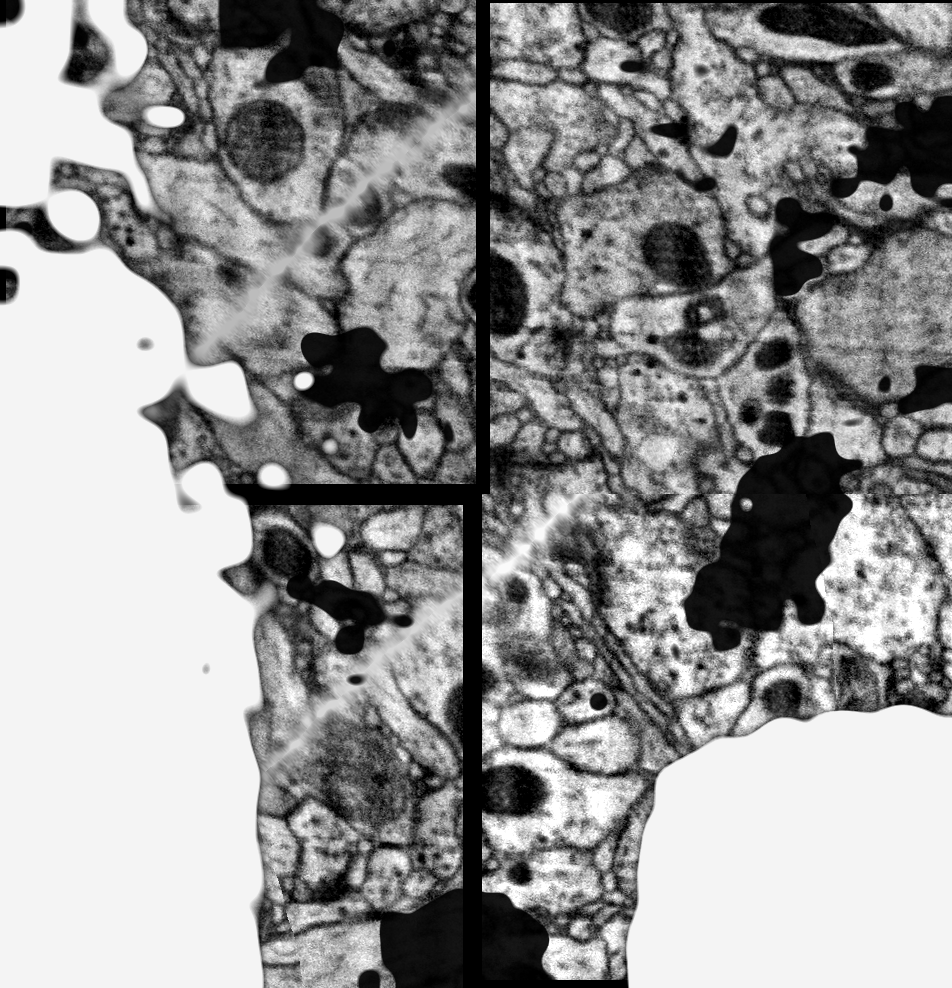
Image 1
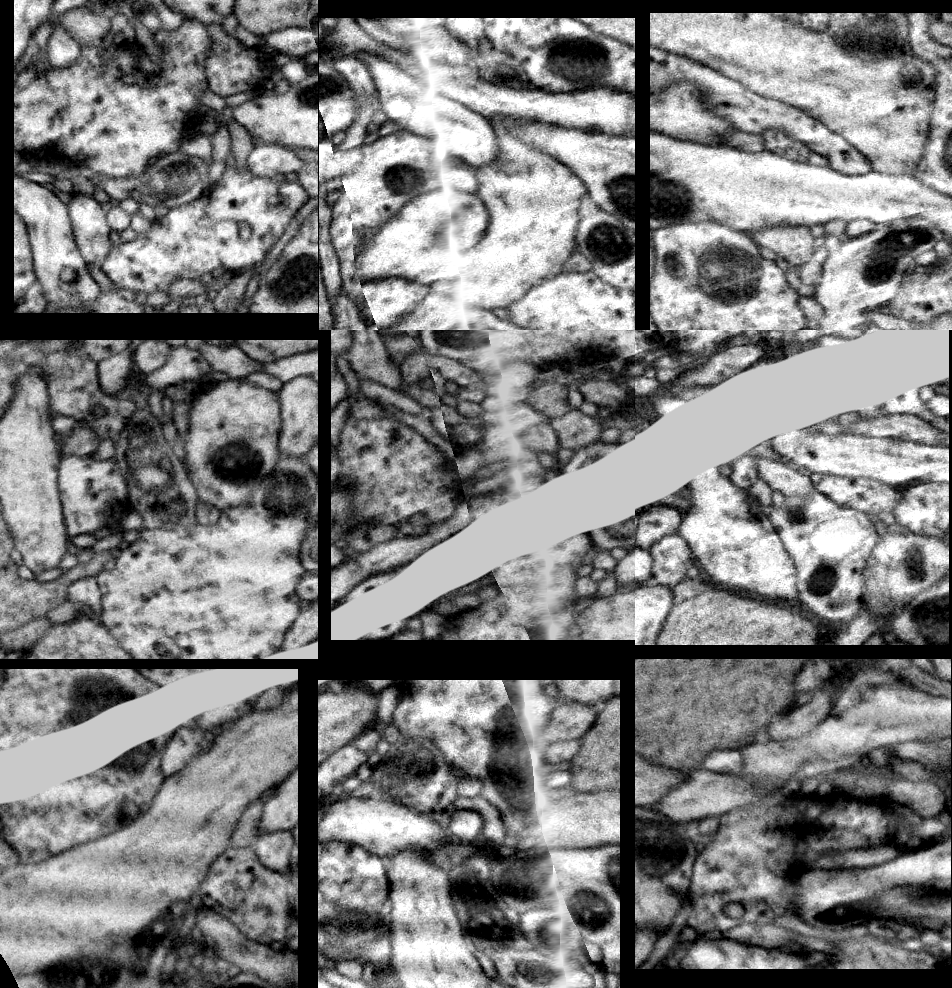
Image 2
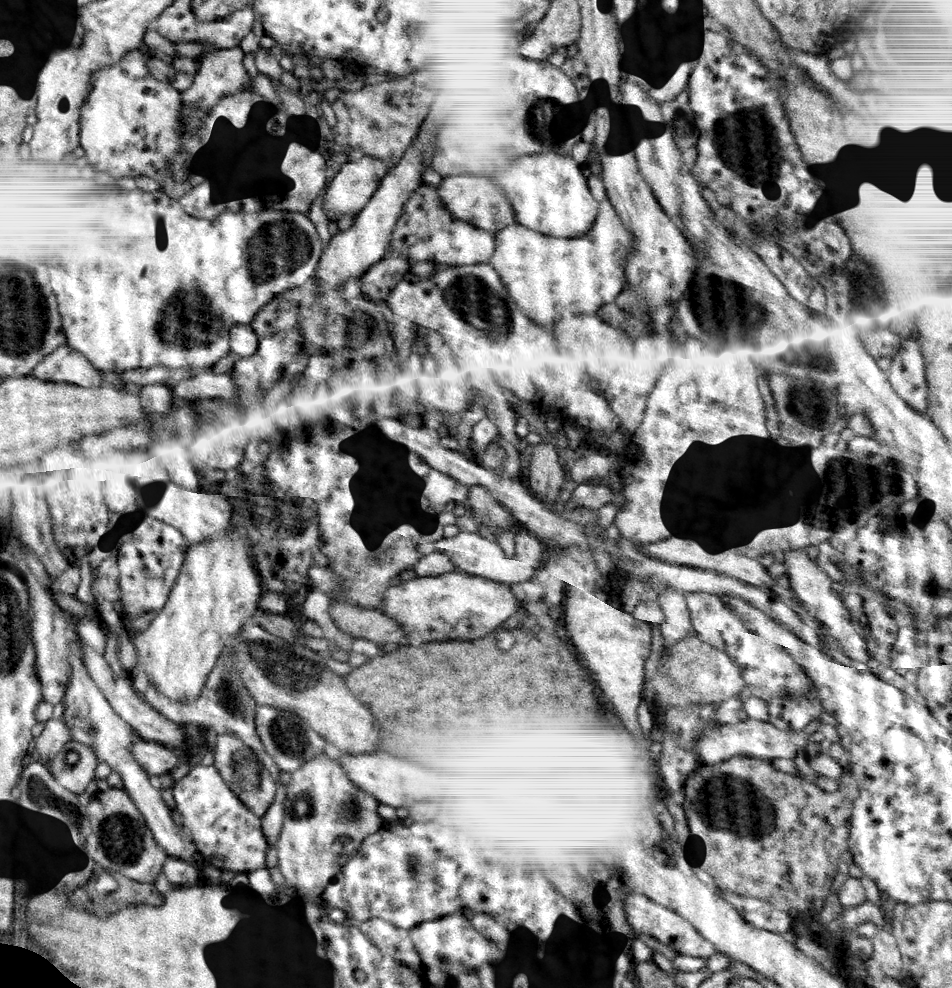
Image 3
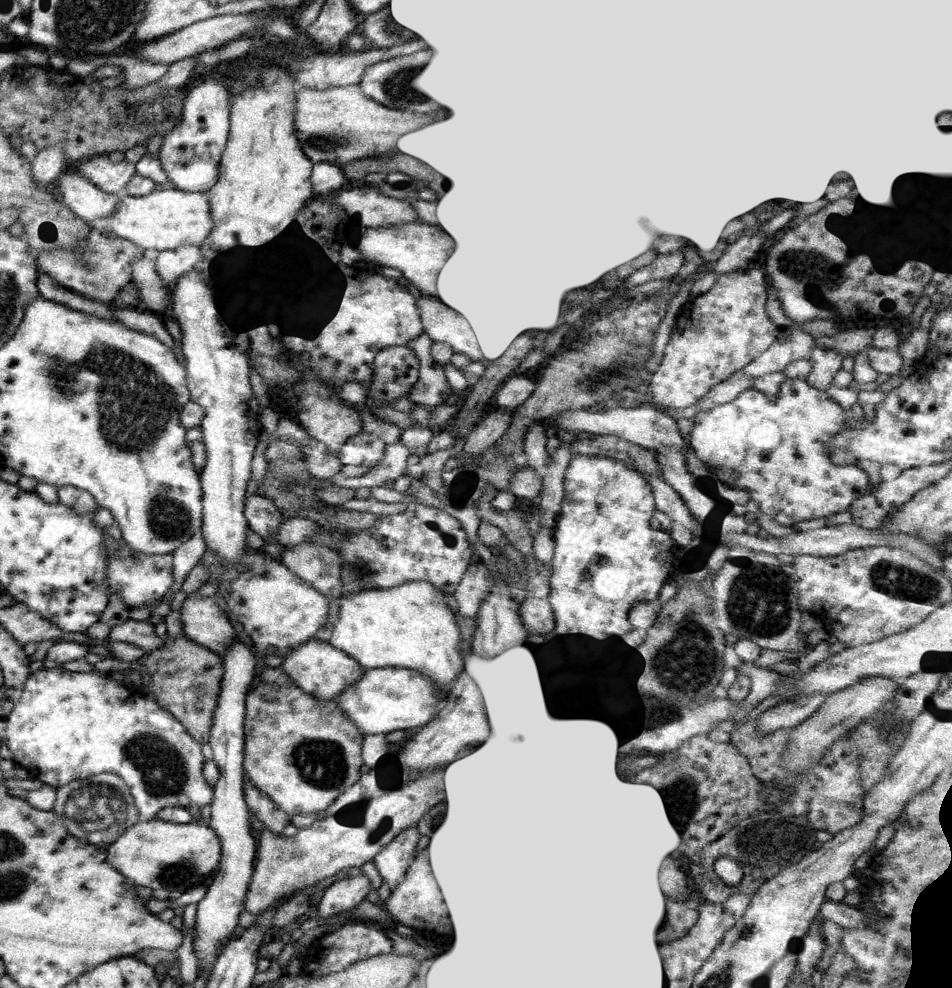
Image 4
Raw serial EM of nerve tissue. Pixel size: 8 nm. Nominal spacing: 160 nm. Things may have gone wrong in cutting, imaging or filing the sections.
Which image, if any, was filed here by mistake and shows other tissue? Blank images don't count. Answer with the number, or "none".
none

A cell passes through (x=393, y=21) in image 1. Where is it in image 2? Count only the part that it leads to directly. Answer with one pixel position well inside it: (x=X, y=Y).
(x=656, y=520)

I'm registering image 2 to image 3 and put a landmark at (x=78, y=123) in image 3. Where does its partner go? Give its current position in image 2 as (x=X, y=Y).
(x=56, y=523)

